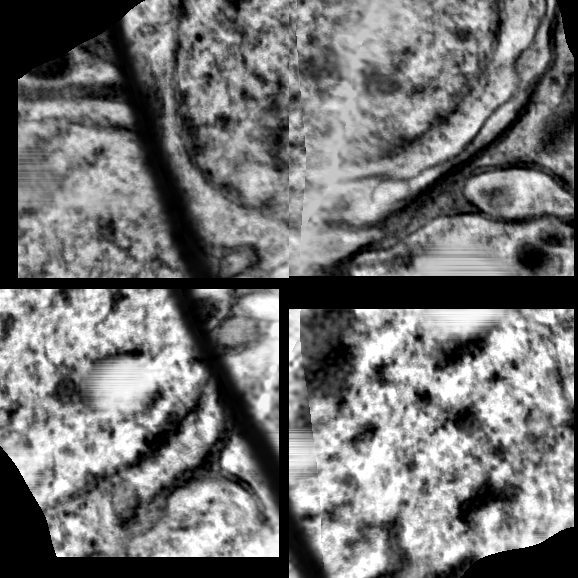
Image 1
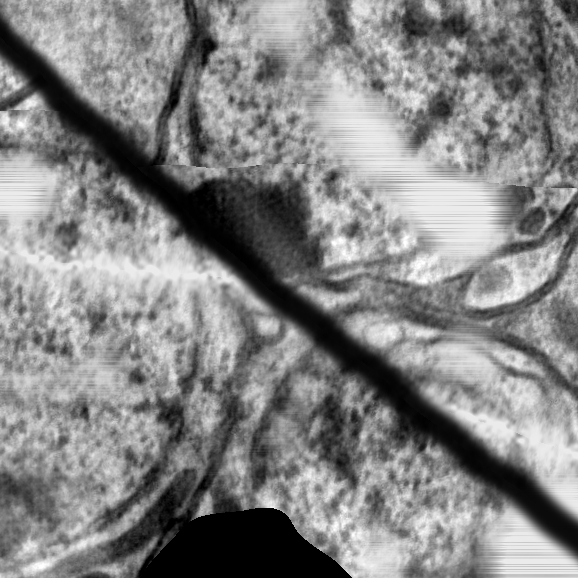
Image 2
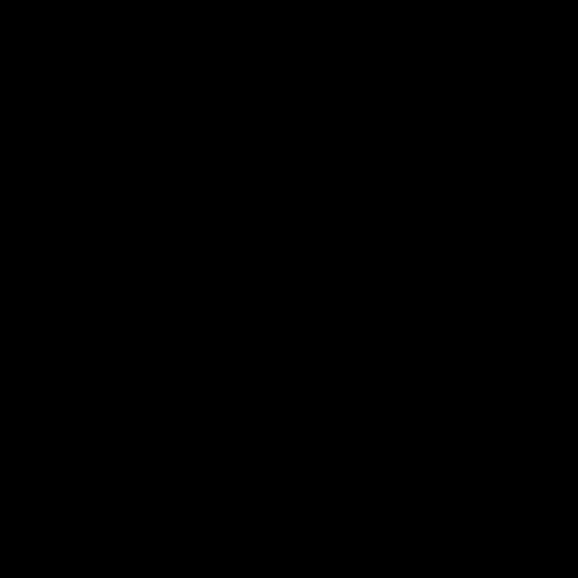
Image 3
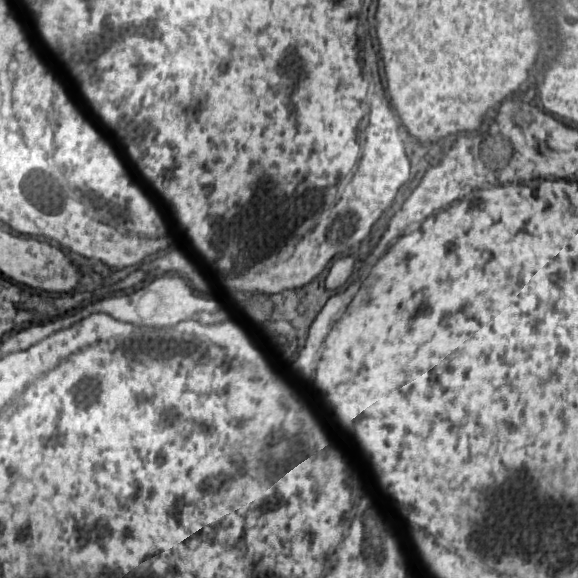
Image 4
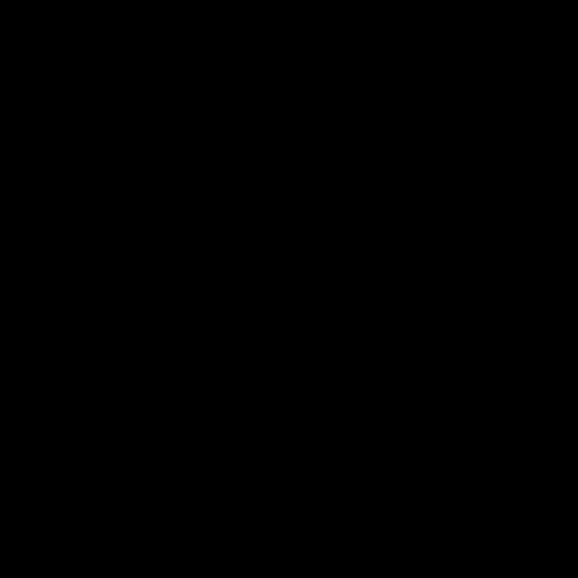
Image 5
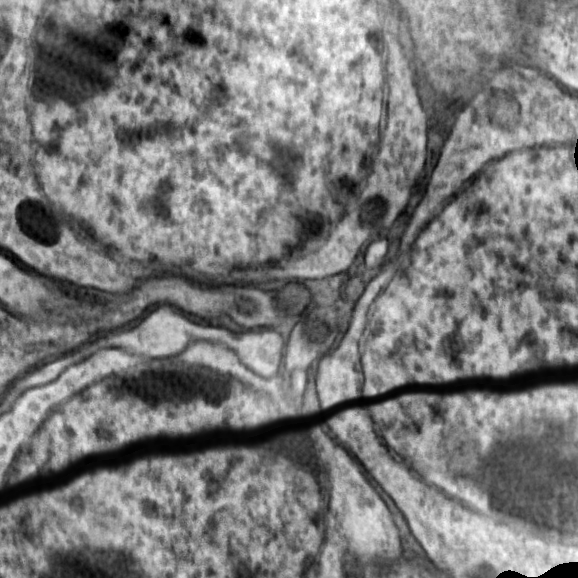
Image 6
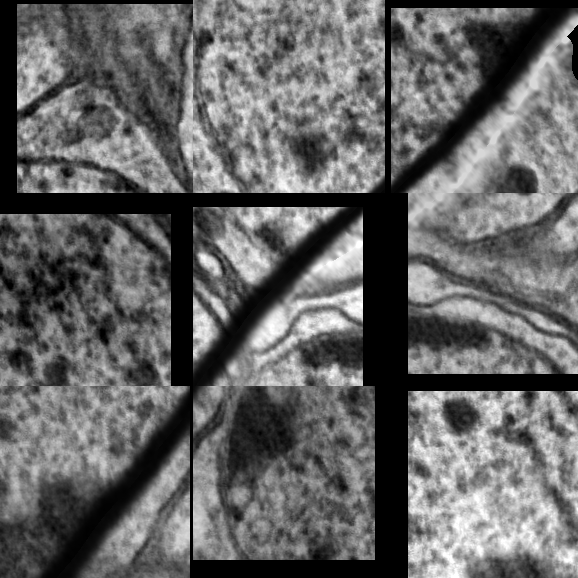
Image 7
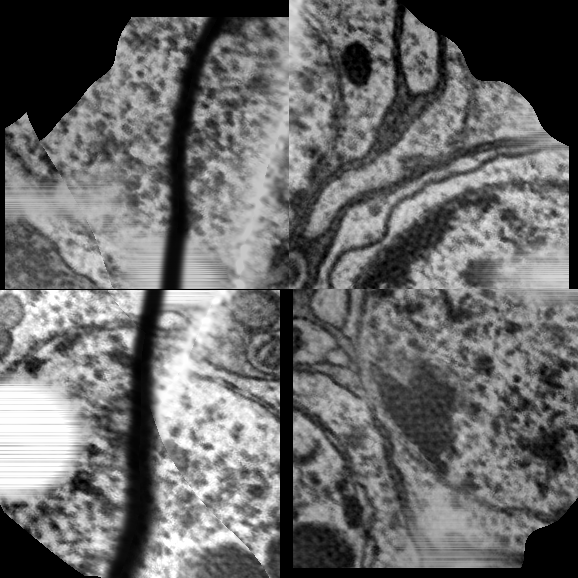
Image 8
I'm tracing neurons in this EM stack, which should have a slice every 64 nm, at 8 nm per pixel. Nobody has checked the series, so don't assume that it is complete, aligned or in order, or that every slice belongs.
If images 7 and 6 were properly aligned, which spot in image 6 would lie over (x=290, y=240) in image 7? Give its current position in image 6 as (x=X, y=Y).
(x=294, y=229)

